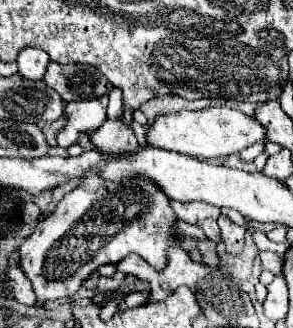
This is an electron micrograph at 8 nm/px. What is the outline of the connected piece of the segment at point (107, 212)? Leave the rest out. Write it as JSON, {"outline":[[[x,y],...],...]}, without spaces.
{"outline":[[[88,173],[88,177],[84,179],[84,183],[80,185],[80,189],[74,189],[70,193],[66,193],[62,197],[62,201],[56,205],[54,213],[50,213],[48,217],[44,217],[36,231],[24,239],[24,243],[20,245],[20,267],[24,271],[24,275],[32,281],[38,305],[44,305],[44,301],[50,299],[68,299],[72,297],[82,281],[96,271],[98,267],[106,265],[106,263],[118,263],[120,259],[124,259],[128,253],[138,253],[142,259],[146,259],[154,269],[164,269],[166,267],[166,251],[170,245],[180,243],[180,247],[184,247],[184,251],[198,247],[202,251],[204,261],[210,267],[220,267],[220,257],[216,253],[216,243],[208,241],[196,241],[196,239],[180,239],[176,235],[174,229],[174,221],[176,221],[176,213],[170,209],[168,205],[168,197],[154,187],[152,183],[140,179],[132,185],[106,185],[98,175]]]}

